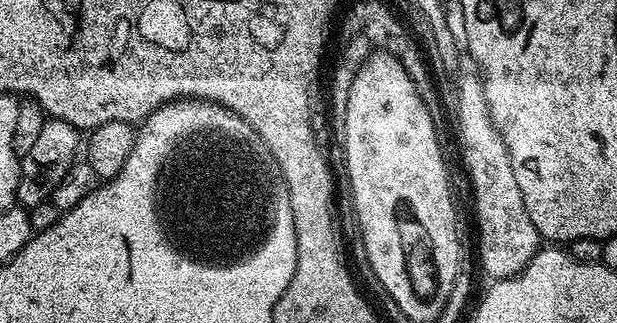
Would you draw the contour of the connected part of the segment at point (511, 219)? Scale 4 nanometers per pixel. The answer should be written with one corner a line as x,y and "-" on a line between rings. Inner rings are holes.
472,71
472,73
470,72
466,72
464,73
458,80
458,86
456,88
457,92
456,92
456,116
458,118
458,138
460,140
460,148
462,150
462,160
464,162
464,166
468,172
468,176
472,182
472,188
474,190
474,210
476,212
476,220
478,222
478,248
476,247
476,254
478,257
478,262
479,262
479,256
480,256
480,262
482,264
482,268
483,270
490,276
489,279
492,280
499,280
501,278
512,278
514,275
516,274
520,274
521,271
524,270
526,264
529,263
529,260
533,258
533,256
537,253
537,251
540,249
540,245
542,242
541,236
540,234
537,232
537,229
534,228
534,222
530,219
530,214
528,211
526,211
526,204
523,203
523,199
522,199
522,194
519,191
519,187
518,187
518,180
515,179
514,177
514,168
511,167
510,165
510,156
509,156
509,150
506,148
506,144
505,142
502,140
501,138
501,134
499,132
497,132
497,128
495,126
495,124
493,123
493,118
491,116
489,116
489,105
486,104
486,96
485,96
485,90
484,90
484,84
483,84
483,79
480,78
480,76
477,73
474,73

